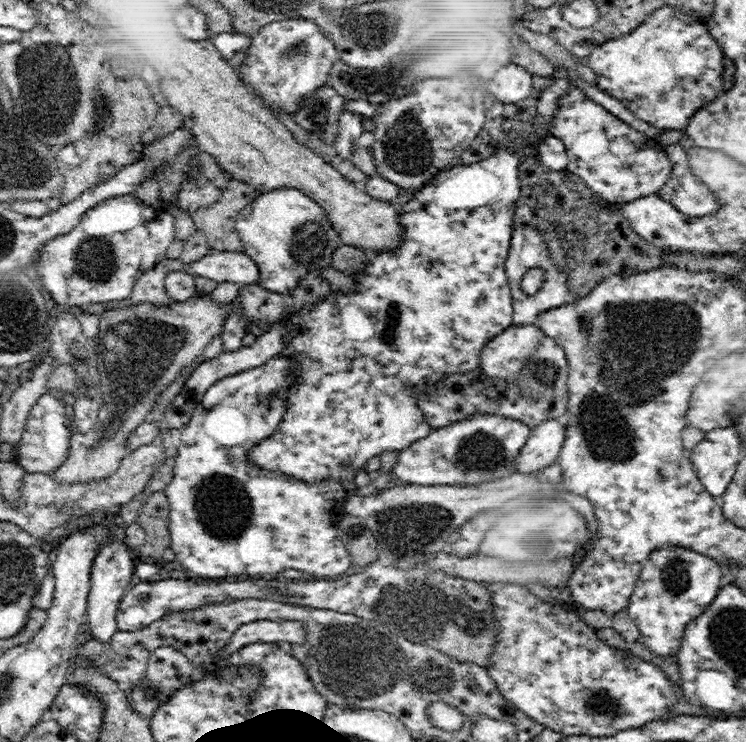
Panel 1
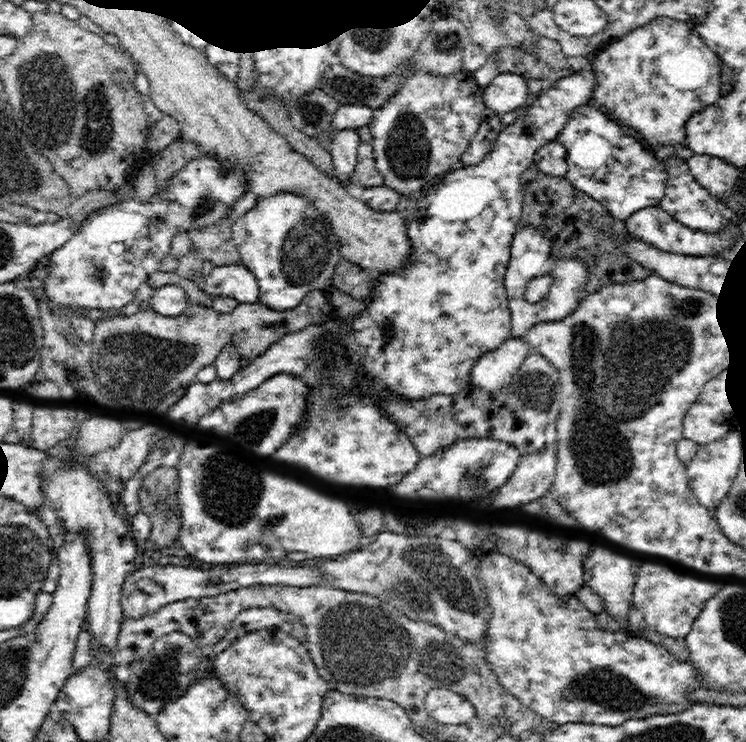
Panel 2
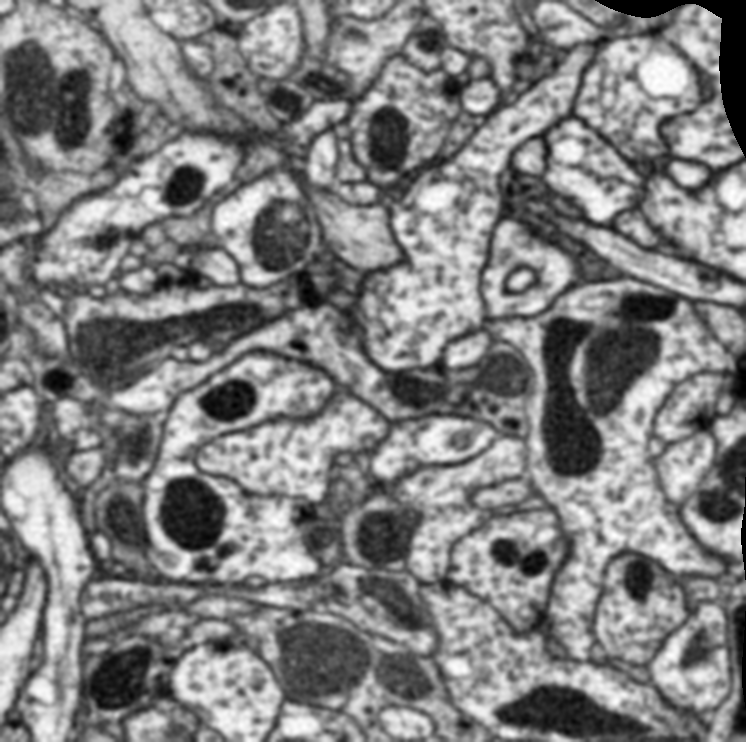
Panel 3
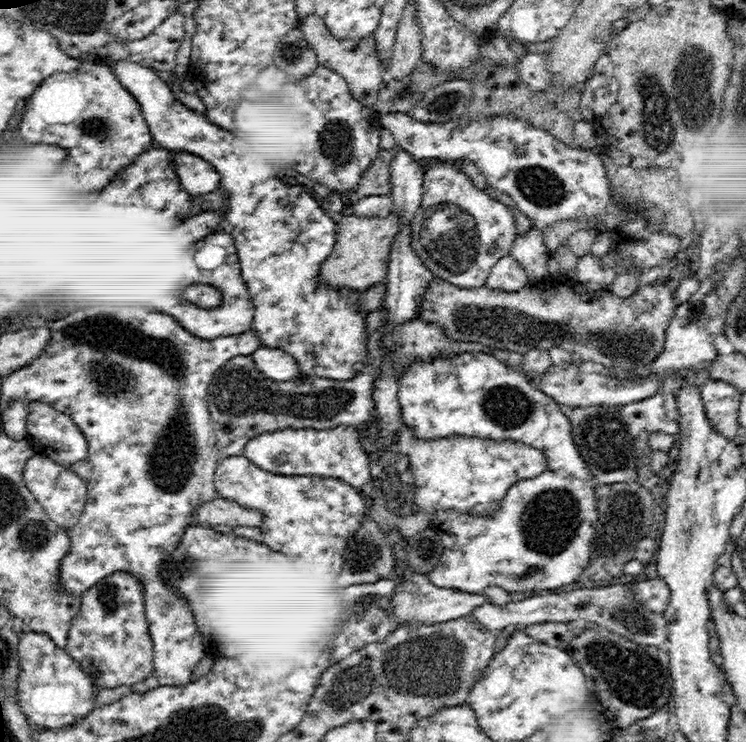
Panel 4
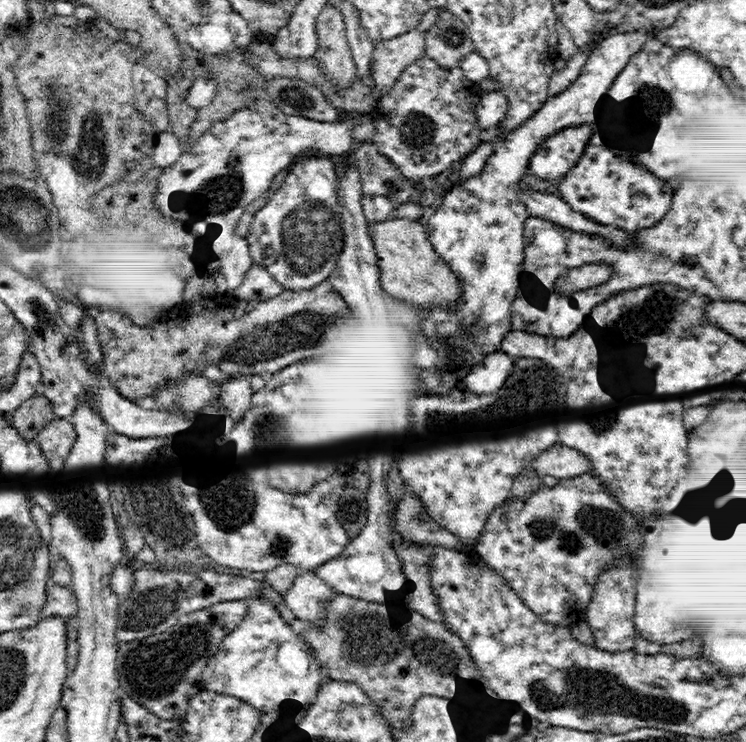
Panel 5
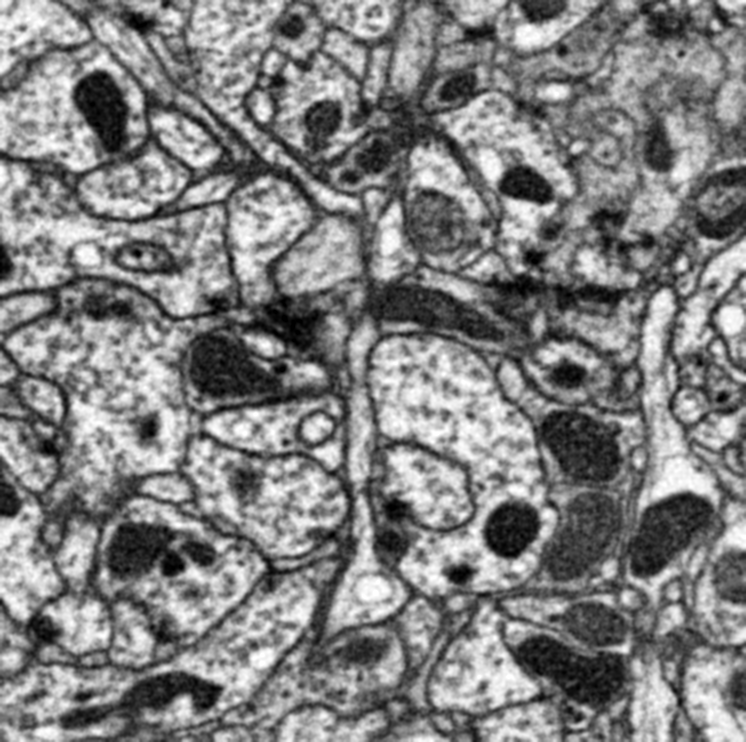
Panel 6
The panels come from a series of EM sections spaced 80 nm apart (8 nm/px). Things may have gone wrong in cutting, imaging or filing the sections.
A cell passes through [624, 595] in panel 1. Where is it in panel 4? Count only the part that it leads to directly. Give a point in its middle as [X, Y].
[135, 384]

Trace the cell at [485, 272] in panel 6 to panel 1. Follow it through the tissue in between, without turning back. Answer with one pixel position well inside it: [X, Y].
[237, 268]

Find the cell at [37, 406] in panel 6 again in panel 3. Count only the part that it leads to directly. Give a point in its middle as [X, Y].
[691, 406]

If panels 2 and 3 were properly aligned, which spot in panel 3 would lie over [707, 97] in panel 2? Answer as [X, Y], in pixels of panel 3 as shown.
[685, 103]

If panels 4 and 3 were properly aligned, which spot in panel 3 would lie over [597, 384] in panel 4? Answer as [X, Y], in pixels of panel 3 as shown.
[141, 383]

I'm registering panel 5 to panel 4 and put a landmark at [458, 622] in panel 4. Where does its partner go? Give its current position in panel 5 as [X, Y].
[325, 594]

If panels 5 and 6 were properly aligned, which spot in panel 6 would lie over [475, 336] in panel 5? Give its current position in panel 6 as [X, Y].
[274, 310]

